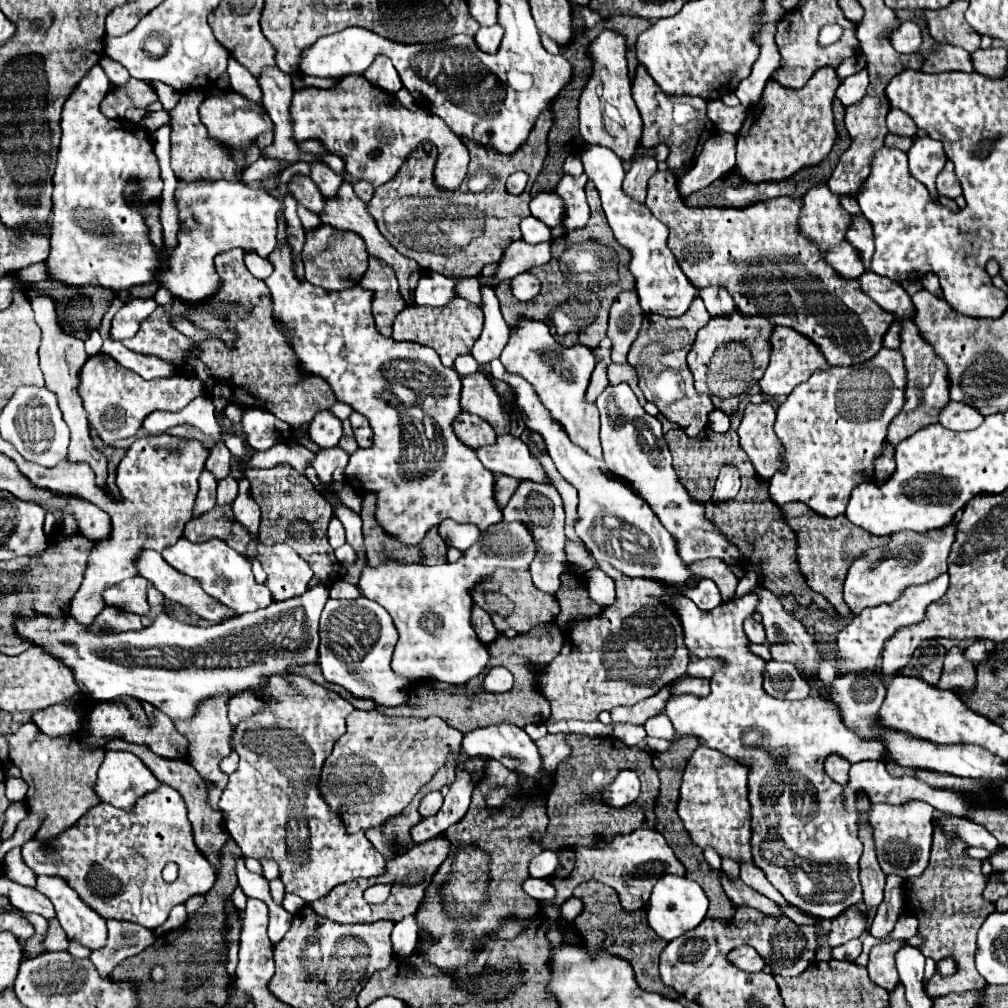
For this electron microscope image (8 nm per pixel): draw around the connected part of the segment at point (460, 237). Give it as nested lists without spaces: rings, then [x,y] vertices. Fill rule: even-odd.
[[[412,152],[412,158],[406,160],[394,180],[388,184],[388,194],[384,194],[384,186],[380,186],[374,198],[368,202],[368,210],[374,216],[380,232],[400,254],[414,258],[422,268],[444,274],[448,278],[466,274],[470,266],[470,276],[462,278],[474,278],[486,264],[498,262],[502,258],[502,252],[514,240],[520,240],[520,220],[530,214],[530,188],[526,188],[516,198],[506,190],[450,194],[440,192],[440,188],[432,178],[428,178],[428,174],[430,170],[426,172],[422,152],[416,152],[416,156]],[[442,248],[448,248],[448,252],[442,254]]]

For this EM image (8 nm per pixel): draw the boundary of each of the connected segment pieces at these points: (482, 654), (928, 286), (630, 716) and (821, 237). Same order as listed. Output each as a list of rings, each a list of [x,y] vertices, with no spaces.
[[[502,522],[494,524],[490,532],[482,532],[478,542],[454,564],[444,562],[436,566],[422,566],[388,560],[378,568],[364,566],[358,584],[362,594],[388,610],[400,636],[392,658],[394,672],[404,678],[430,678],[452,686],[464,686],[482,674],[488,666],[490,654],[470,624],[470,612],[474,606],[470,592],[476,584],[488,580],[498,566],[528,570],[536,556],[536,548],[538,542],[530,536],[524,522]]]
[[[927,273],[921,278],[921,283],[924,289],[928,290],[930,293],[938,296],[941,291],[939,278],[936,274]]]
[[[662,688],[658,694],[630,706],[630,708],[616,708],[612,710],[612,720],[616,722],[630,722],[630,724],[644,724],[648,718],[664,712],[664,704],[670,696],[672,688]]]
[[[816,186],[804,196],[800,210],[800,232],[814,242],[822,252],[840,244],[850,226],[850,214],[840,206],[840,196],[832,194],[828,186]]]

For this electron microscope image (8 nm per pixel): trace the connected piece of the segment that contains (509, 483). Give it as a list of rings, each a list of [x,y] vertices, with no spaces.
[[[494,476],[494,492],[498,492],[498,506],[504,508],[510,500],[510,496],[514,494],[514,490],[518,488],[520,480],[514,480],[510,476]]]

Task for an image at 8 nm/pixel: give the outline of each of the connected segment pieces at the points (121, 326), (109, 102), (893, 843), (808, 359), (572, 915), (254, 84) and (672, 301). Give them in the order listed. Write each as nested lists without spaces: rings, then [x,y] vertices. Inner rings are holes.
[[[134,298],[134,300],[126,302],[112,320],[112,332],[110,332],[112,338],[114,340],[132,338],[138,332],[140,322],[146,320],[156,310],[156,306],[158,304],[154,302],[154,298],[146,298],[146,300]]]
[[[130,78],[126,84],[122,84],[122,88],[112,88],[106,98],[100,104],[100,110],[104,116],[108,118],[124,118],[124,112],[128,108],[148,108],[148,104],[156,102],[158,96],[156,92],[142,80],[134,80]]]
[[[908,802],[904,806],[874,804],[870,808],[870,826],[876,846],[876,858],[884,874],[896,874],[904,880],[918,878],[926,866],[932,844],[932,814],[934,808],[926,802]]]
[[[774,328],[772,332],[772,354],[770,354],[770,364],[764,372],[764,376],[760,378],[760,388],[764,394],[776,398],[776,400],[784,400],[798,384],[806,382],[810,378],[812,372],[820,370],[820,368],[828,368],[828,362],[824,360],[822,352],[800,332],[792,330],[792,328]]]
[[[578,898],[566,900],[562,906],[562,916],[566,918],[566,922],[574,922],[578,914],[582,914],[582,902]]]
[[[232,56],[228,60],[227,74],[232,90],[248,96],[248,100],[262,104],[262,90],[258,88],[258,80],[246,68],[242,68],[242,64],[236,62]]]
[[[586,146],[580,152],[580,158],[586,176],[594,182],[600,194],[602,208],[614,232],[614,238],[630,250],[630,272],[636,278],[636,292],[640,296],[642,310],[648,314],[664,314],[666,318],[682,316],[696,298],[696,288],[690,284],[688,276],[680,270],[674,254],[666,246],[668,228],[658,222],[644,204],[638,204],[636,200],[630,200],[630,196],[624,194],[624,164],[612,150],[604,146]]]

